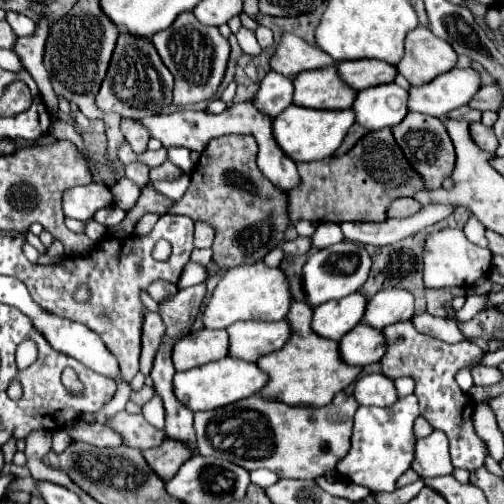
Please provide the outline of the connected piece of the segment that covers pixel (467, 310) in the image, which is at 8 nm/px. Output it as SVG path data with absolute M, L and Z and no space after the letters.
M468 295L468 297L466 297L466 305L454 315L454 319L460 321L460 323L464 323L464 321L472 319L476 313L480 313L480 309L484 311L484 309L488 309L488 307L490 307L490 305L488 305L488 301L486 301L486 295Z

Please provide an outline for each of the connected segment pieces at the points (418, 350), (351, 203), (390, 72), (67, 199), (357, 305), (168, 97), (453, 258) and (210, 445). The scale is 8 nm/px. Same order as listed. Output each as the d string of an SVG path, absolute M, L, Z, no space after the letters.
M400 321L396 325L388 325L384 333L388 341L386 355L380 361L384 375L390 379L398 379L404 375L410 375L416 379L414 393L420 401L422 415L434 429L444 431L446 437L450 439L450 455L452 455L454 467L460 467L466 471L476 471L478 467L482 467L488 451L484 447L484 441L474 431L474 423L472 423L474 401L458 387L454 379L458 369L470 367L482 355L482 351L470 341L450 345L430 335L418 333L412 321Z
M378 129L362 137L346 155L328 157L322 161L298 163L300 187L290 191L290 221L384 221L386 209L396 197L412 197L420 191L422 179L408 165L392 131Z
M358 59L358 61L340 61L338 73L348 85L362 91L374 85L392 83L398 75L398 67L392 63L384 63L380 59Z
M98 183L72 187L66 190L62 197L64 215L78 221L94 219L94 213L98 209L110 207L112 203L114 203L112 191L106 185L98 185Z
M360 293L348 295L340 301L328 301L314 309L312 329L326 339L340 341L350 329L354 329L362 317L368 299Z
M120 33L108 67L108 75L100 87L100 93L96 95L96 105L102 111L114 111L122 117L144 119L148 115L164 113L172 107L172 89L174 89L172 73L162 63L152 41L138 35Z
M442 229L434 231L426 239L424 247L424 285L434 289L444 287L470 287L474 281L478 281L492 265L492 253L488 249L482 249L474 243L470 243L460 229Z
M338 393L330 405L324 407L290 407L280 401L264 401L258 395L242 399L240 403L232 403L232 407L220 407L216 411L200 411L194 413L194 431L198 439L198 451L204 457L220 457L232 461L248 471L254 469L270 469L278 477L288 479L318 479L328 471L336 469L336 463L350 451L352 437L352 421L358 403L354 395Z

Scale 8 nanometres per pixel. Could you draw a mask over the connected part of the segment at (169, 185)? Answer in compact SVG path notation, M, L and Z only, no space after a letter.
M182 175L180 179L176 179L176 181L156 181L154 183L154 187L158 189L158 193L160 195L164 195L164 197L170 197L170 199L174 199L174 201L178 201L184 193L186 193L186 189L188 189L188 175Z

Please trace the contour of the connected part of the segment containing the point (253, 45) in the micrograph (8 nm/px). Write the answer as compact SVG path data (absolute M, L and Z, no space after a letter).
M242 27L242 29L236 33L236 37L238 37L238 45L240 45L240 49L242 49L246 55L256 57L256 55L260 55L260 53L262 53L262 47L258 45L254 31L250 31L250 29L244 29L244 27Z

